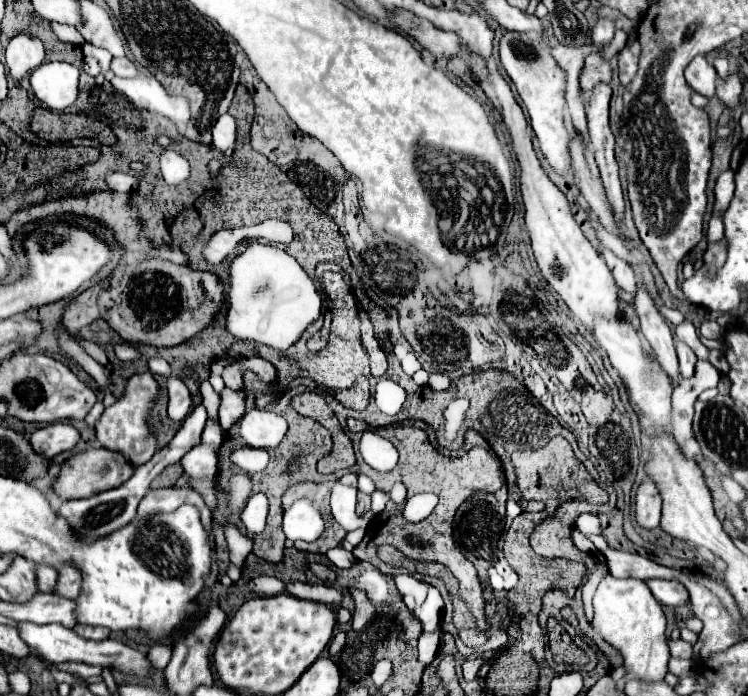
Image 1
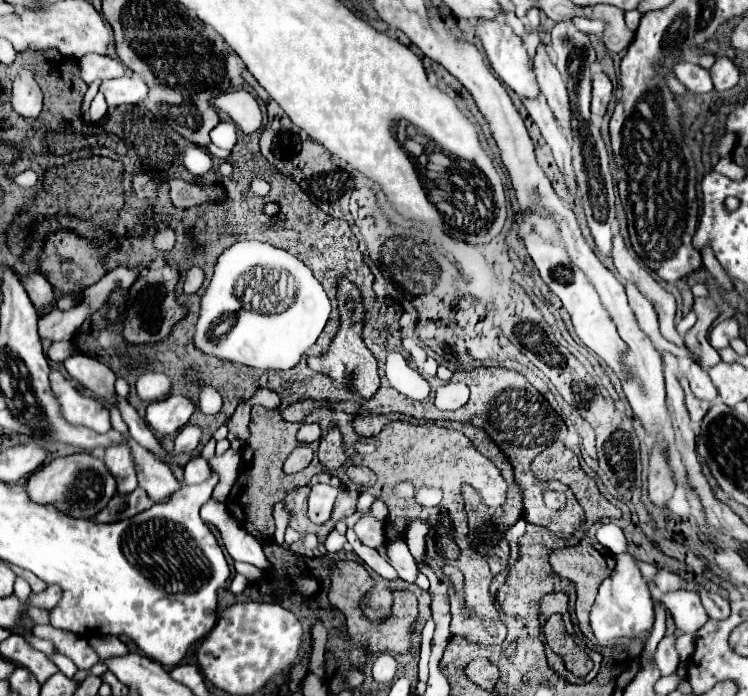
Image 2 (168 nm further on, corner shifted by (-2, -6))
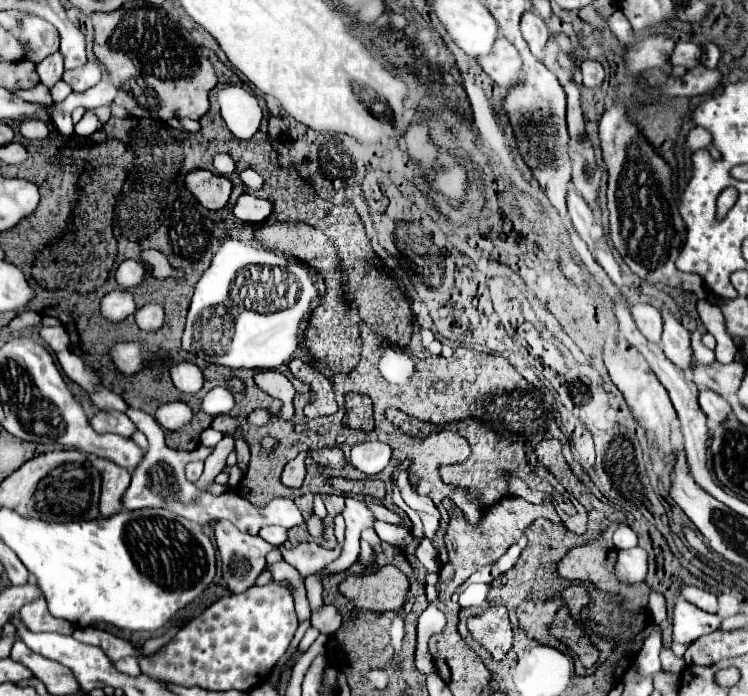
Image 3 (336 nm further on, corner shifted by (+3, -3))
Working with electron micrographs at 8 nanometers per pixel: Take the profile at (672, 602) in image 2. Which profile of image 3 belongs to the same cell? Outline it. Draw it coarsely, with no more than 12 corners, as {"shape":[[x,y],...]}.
{"shape":[[683,597],[673,611],[673,641],[689,645],[723,619]]}

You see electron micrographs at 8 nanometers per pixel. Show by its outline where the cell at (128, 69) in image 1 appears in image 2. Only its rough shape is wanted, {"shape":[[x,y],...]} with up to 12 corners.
{"shape":[[100,54],[80,58],[86,84],[102,78],[120,78],[126,68],[120,60]]}

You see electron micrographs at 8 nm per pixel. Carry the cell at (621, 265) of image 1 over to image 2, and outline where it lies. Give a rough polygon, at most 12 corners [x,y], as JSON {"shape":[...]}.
{"shape":[[624,282],[628,302],[640,328],[656,346],[664,346],[658,316],[646,296]]}

